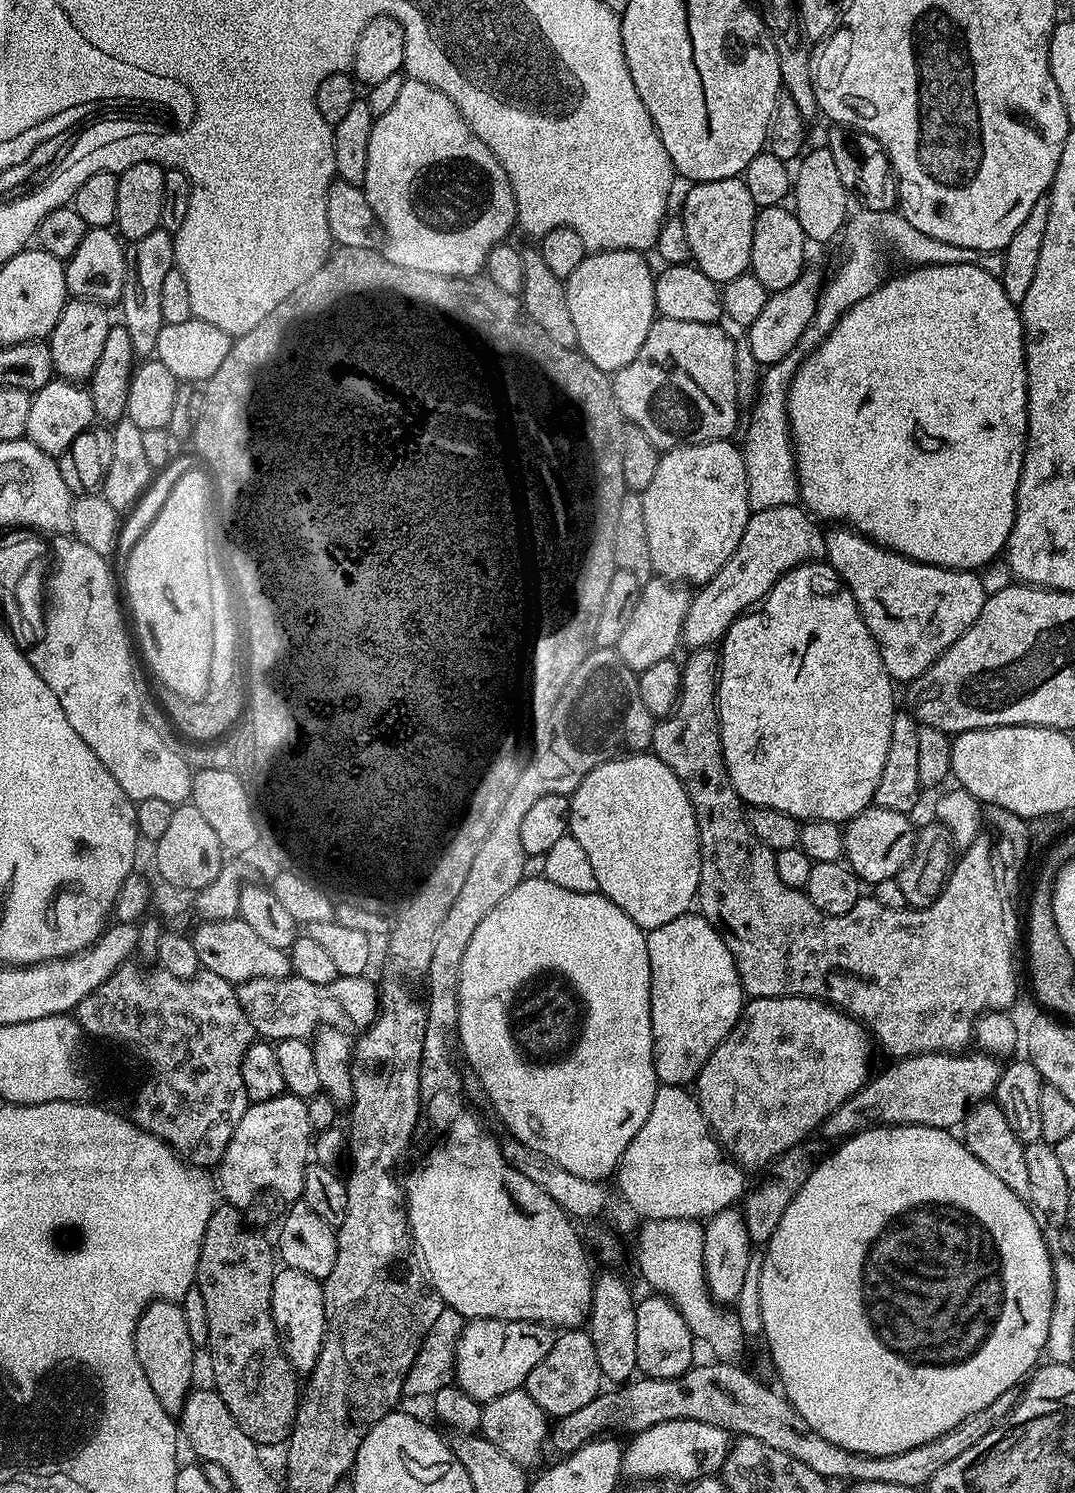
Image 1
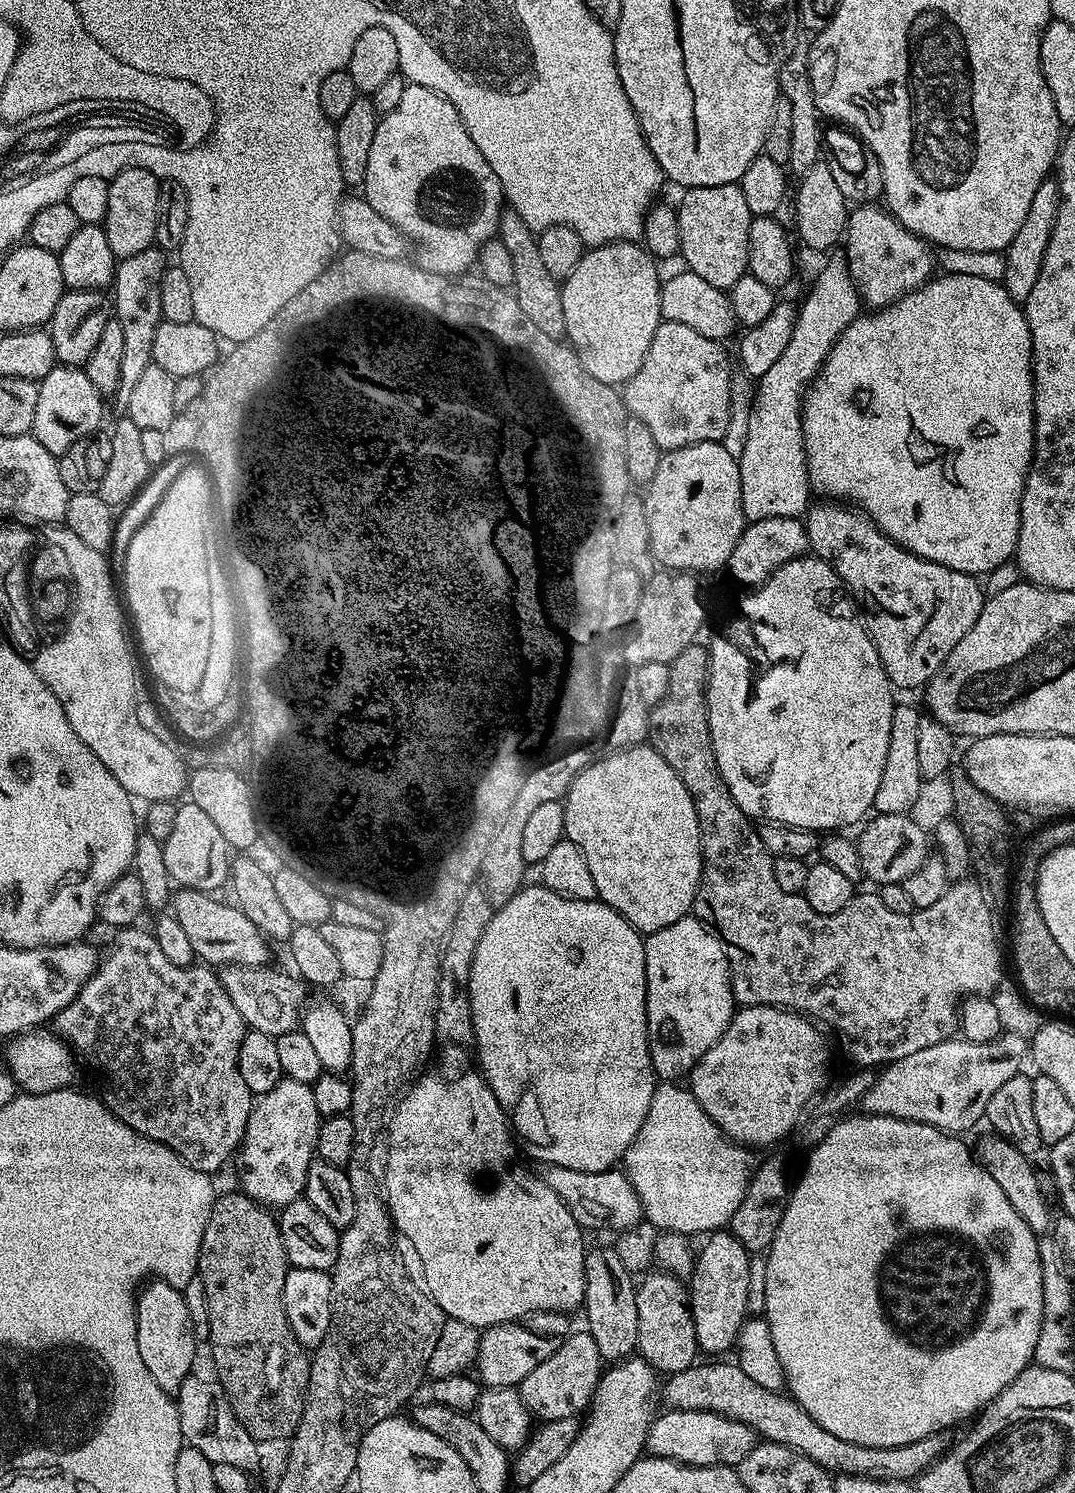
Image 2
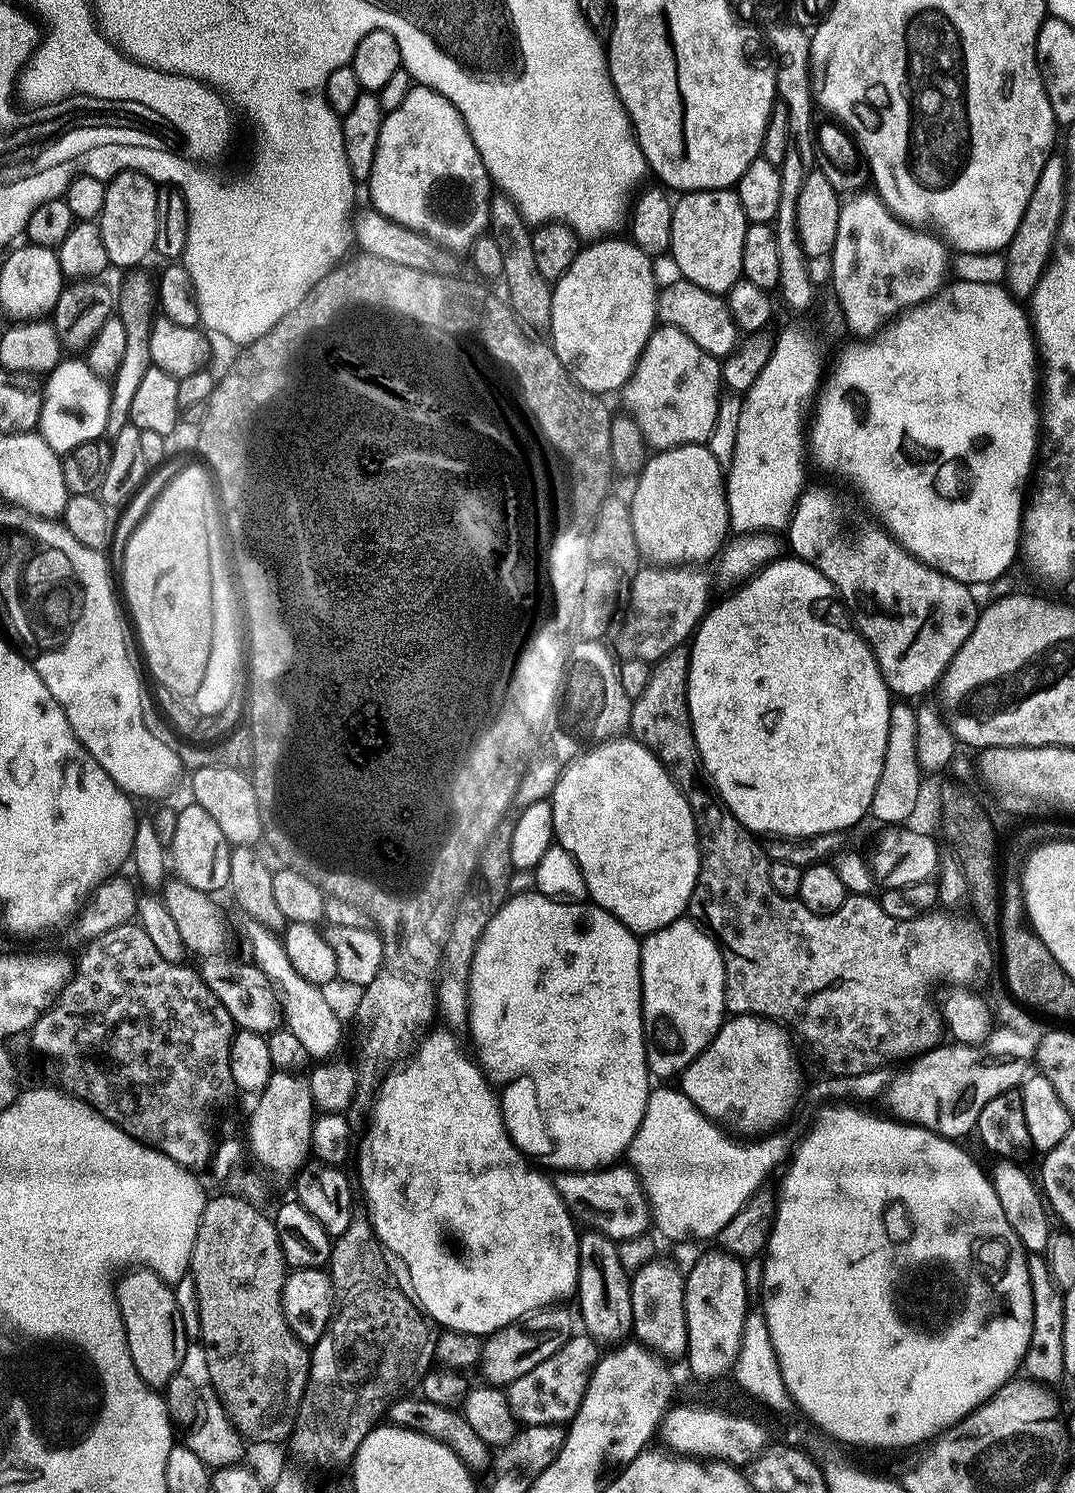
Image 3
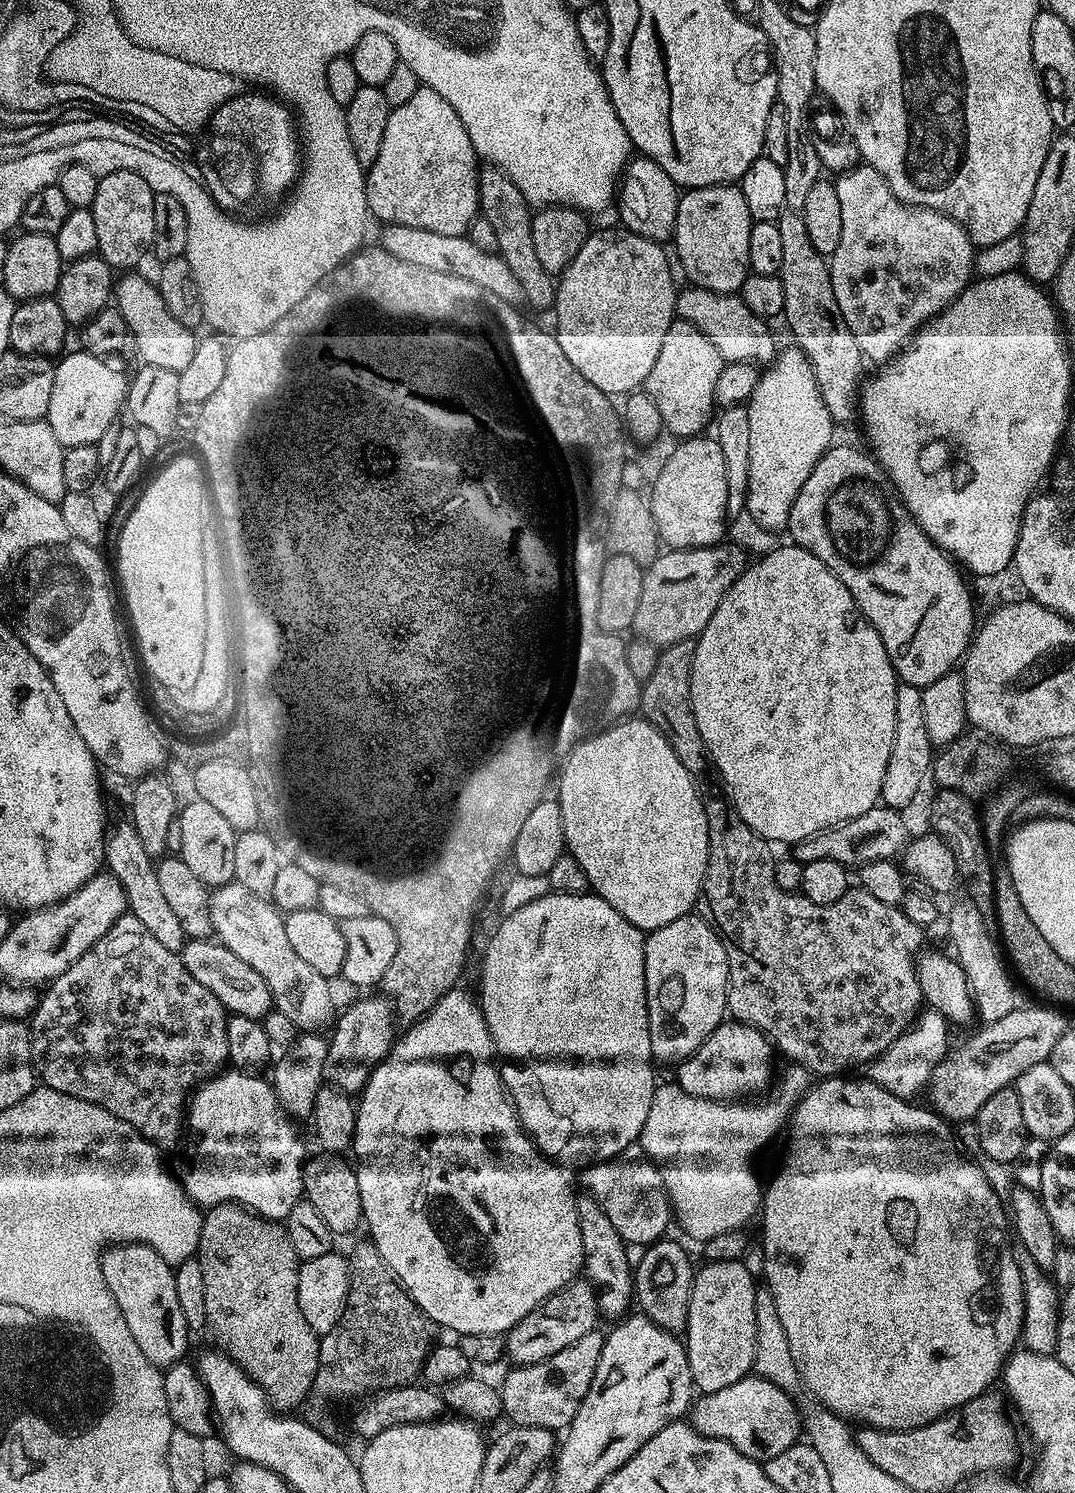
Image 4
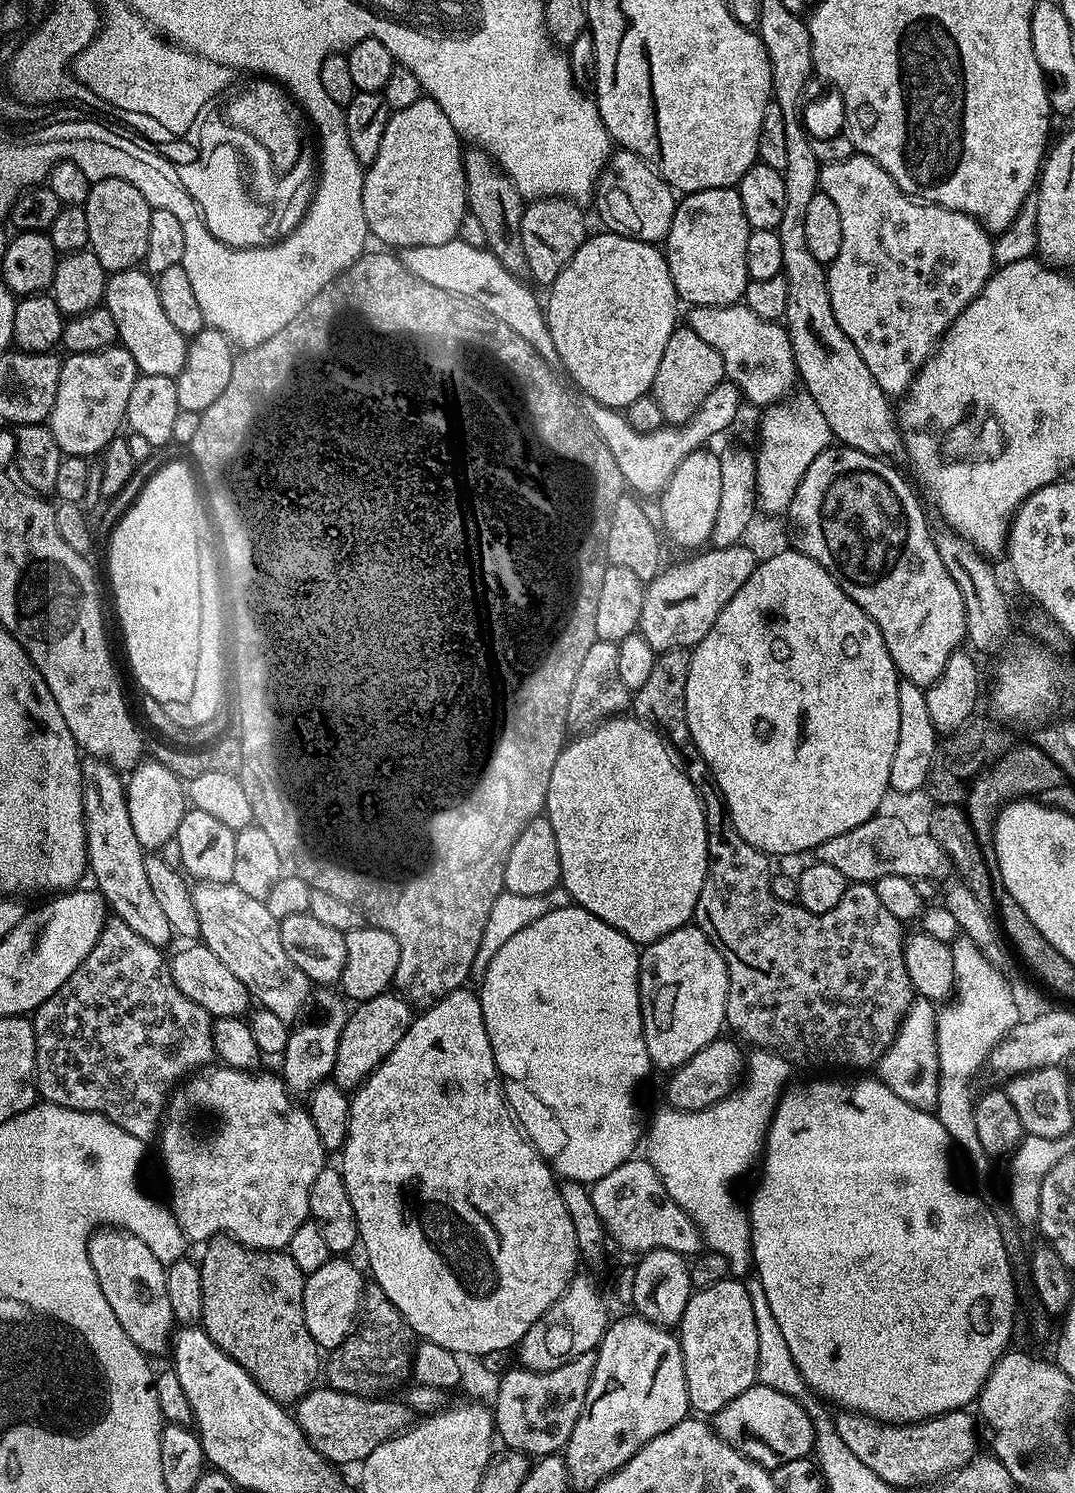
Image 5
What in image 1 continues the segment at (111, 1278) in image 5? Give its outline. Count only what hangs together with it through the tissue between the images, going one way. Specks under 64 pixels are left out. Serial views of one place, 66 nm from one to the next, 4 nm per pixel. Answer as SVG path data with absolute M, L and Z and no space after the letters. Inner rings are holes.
M155 1300L153 1304L149 1304L136 1323L136 1353L158 1402L162 1402L162 1410L166 1410L174 1418L179 1417L186 1398L194 1387L192 1351L194 1345L186 1326L183 1307L170 1300Z

